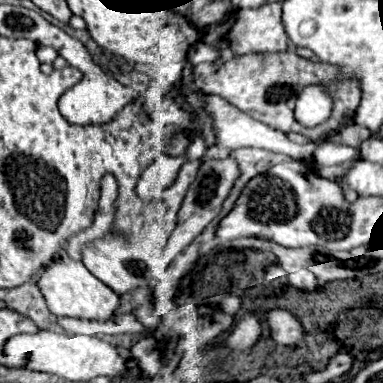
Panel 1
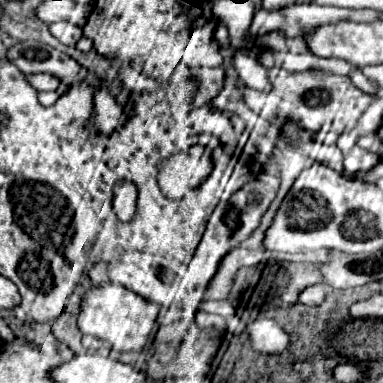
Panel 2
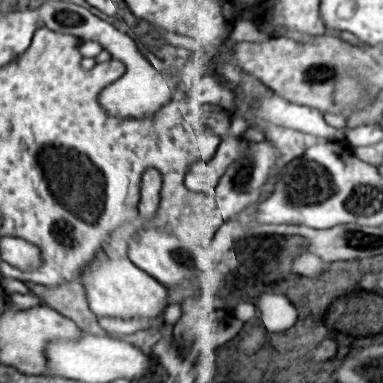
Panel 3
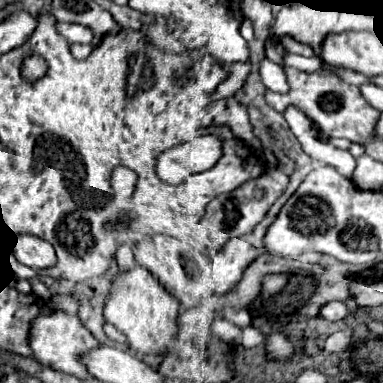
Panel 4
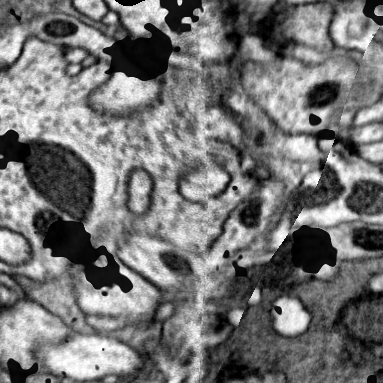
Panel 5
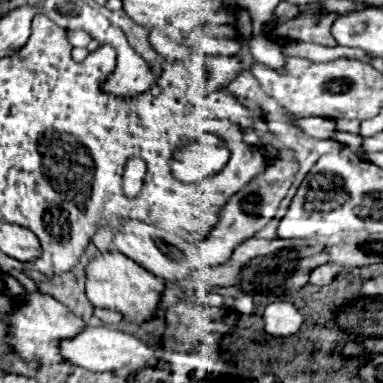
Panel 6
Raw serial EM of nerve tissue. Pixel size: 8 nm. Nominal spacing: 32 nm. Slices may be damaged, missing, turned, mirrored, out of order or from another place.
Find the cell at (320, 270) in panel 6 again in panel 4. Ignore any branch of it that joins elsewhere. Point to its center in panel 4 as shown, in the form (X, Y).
(335, 311)

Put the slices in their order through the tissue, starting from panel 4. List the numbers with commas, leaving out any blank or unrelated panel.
4, 2, 6, 5, 3, 1

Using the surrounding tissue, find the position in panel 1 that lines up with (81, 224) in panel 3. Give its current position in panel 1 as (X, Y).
(41, 233)

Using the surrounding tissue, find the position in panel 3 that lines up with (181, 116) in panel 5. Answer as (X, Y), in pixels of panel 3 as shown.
(177, 90)

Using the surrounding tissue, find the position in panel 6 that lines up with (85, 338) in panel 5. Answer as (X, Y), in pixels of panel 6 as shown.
(94, 328)

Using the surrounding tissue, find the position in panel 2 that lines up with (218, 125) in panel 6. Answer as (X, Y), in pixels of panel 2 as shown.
(200, 139)

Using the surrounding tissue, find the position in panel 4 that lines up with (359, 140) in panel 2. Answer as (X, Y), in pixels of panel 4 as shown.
(370, 150)

